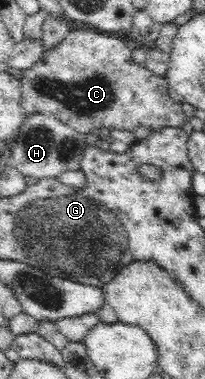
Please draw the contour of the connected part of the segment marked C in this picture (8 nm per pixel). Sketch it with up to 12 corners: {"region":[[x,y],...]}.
{"region":[[69,30],[21,72],[24,115],[83,136],[188,118],[118,37]]}

